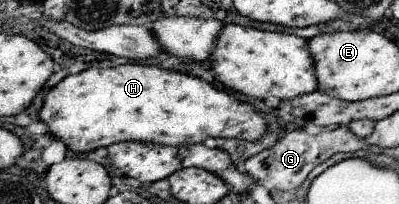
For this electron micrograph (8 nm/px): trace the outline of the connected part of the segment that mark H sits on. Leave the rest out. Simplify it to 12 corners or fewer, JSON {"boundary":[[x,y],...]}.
{"boundary":[[156,64],[70,74],[39,118],[75,155],[258,140],[264,111]]}

